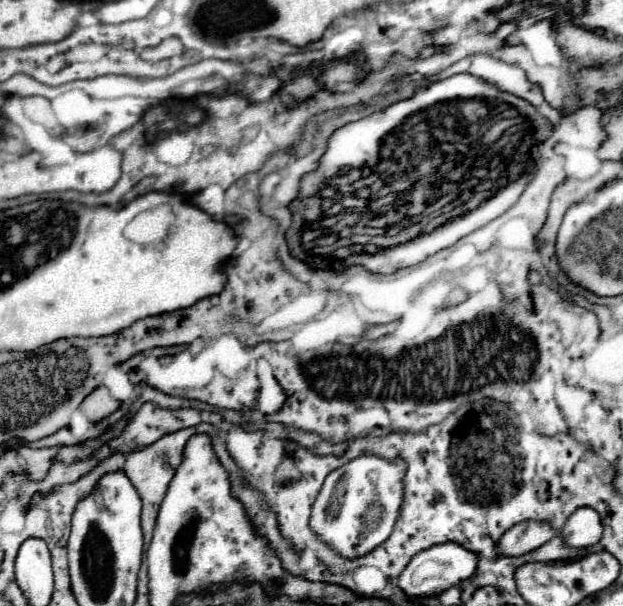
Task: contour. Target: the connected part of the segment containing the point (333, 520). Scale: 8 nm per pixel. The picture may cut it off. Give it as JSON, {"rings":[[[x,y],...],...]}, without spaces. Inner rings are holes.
{"rings":[[[363,452],[357,458],[353,458],[351,462],[343,464],[341,468],[329,472],[329,476],[325,478],[325,482],[317,494],[317,500],[313,504],[311,522],[309,522],[313,532],[323,542],[327,542],[333,550],[337,550],[341,556],[355,558],[355,556],[363,556],[363,554],[371,552],[375,546],[379,546],[381,542],[385,542],[389,538],[389,534],[393,532],[393,526],[399,518],[399,508],[401,508],[403,496],[405,496],[405,482],[403,482],[405,472],[407,472],[407,462],[403,458],[385,460],[371,452]]]}

